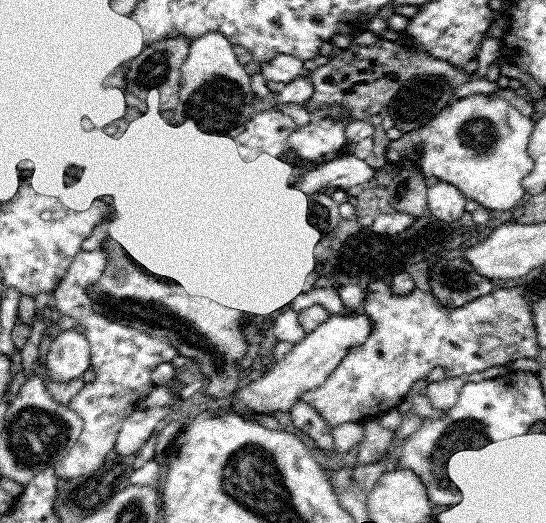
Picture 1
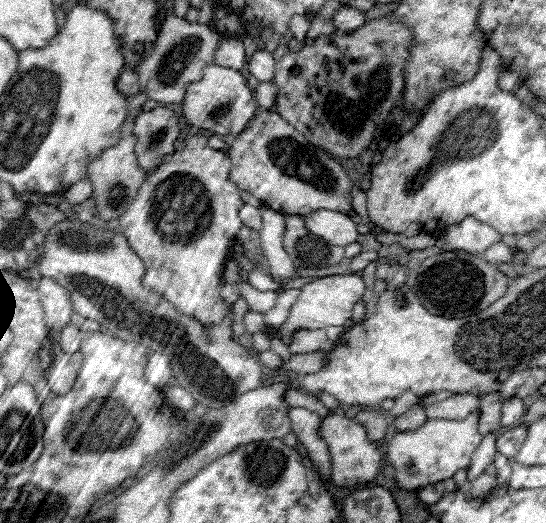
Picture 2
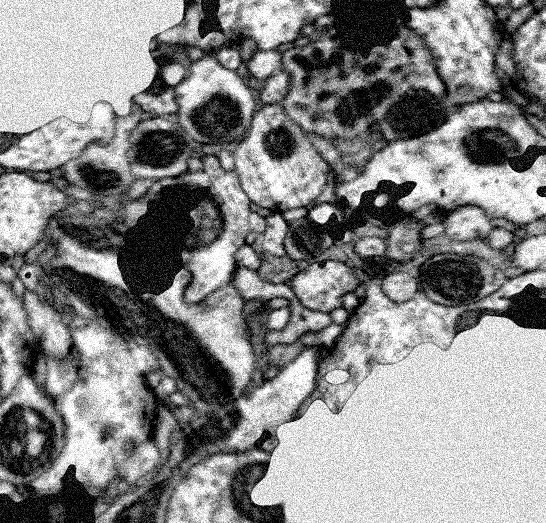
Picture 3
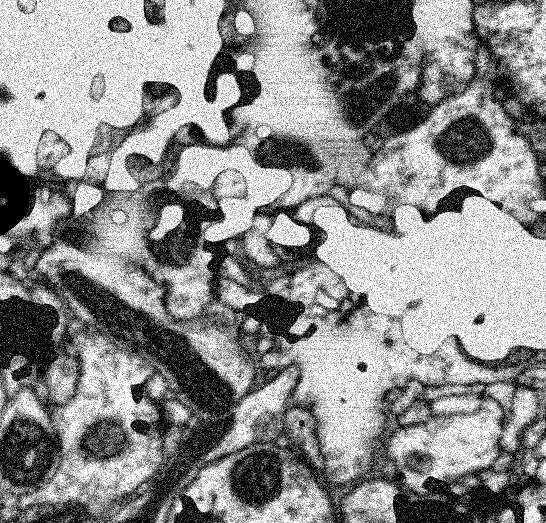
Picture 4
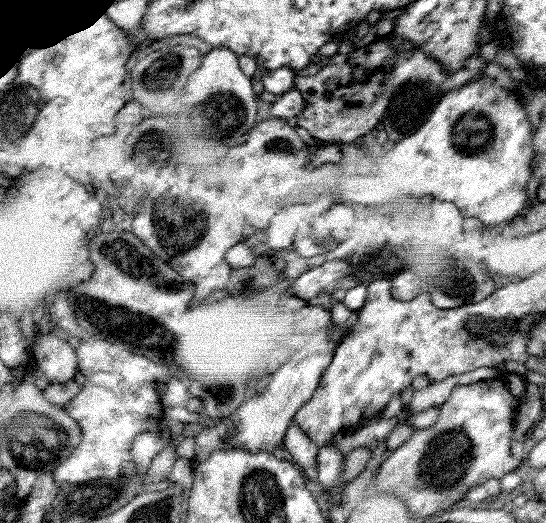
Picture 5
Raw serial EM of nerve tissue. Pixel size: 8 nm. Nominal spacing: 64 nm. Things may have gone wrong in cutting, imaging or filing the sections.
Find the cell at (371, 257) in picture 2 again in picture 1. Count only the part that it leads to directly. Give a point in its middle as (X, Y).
(386, 225)

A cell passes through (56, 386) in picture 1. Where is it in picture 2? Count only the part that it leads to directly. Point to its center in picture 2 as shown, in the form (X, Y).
(62, 375)

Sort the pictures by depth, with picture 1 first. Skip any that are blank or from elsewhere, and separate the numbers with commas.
1, 5, 3, 4, 2

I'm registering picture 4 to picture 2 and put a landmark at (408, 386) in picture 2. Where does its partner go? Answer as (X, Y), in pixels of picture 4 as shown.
(412, 379)

